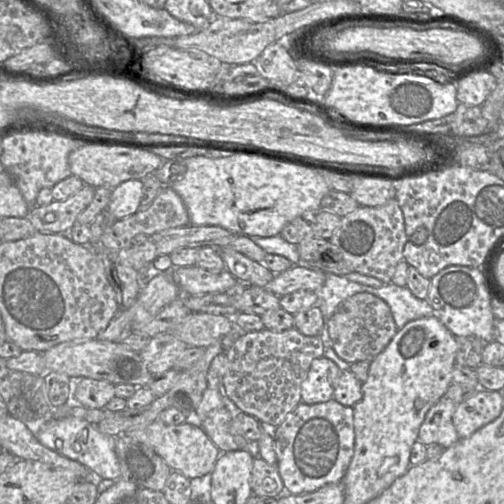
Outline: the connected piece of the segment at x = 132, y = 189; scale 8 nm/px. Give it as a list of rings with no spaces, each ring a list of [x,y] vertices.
[[[127,180],[111,191],[107,209],[119,220],[136,213],[143,195],[142,180]]]

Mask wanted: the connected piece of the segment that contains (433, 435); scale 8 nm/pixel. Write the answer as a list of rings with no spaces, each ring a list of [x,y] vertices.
[[[444,396],[427,412],[420,426],[418,441],[428,446],[436,443],[448,448],[459,441],[453,424],[453,413],[457,404]]]

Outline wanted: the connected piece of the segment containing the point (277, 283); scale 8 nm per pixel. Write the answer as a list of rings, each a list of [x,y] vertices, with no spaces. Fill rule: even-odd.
[[[293,265],[286,271],[274,274],[273,279],[263,289],[278,297],[298,290],[317,293],[324,282],[325,272],[311,266]]]

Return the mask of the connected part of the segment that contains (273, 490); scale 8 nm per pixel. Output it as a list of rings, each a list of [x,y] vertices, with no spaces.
[[[260,457],[253,461],[250,484],[255,496],[278,498],[285,493],[277,465],[268,464]]]

